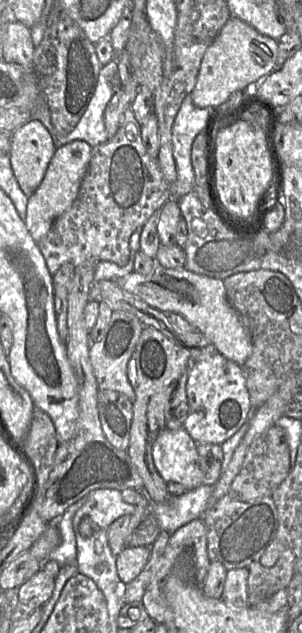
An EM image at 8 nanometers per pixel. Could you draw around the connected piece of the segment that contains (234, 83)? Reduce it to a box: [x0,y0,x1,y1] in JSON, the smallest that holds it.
[191,17,277,108]

